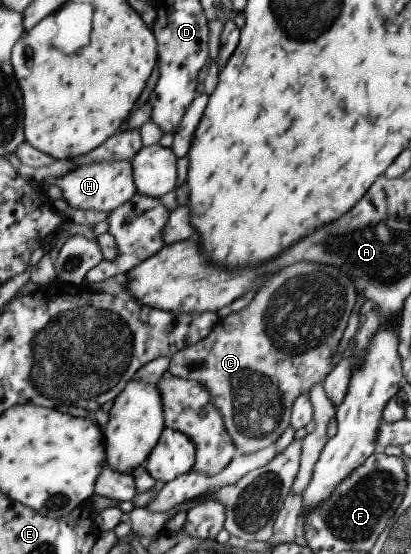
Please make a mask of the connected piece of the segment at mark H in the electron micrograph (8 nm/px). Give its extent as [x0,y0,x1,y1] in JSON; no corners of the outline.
[44,161,134,212]

